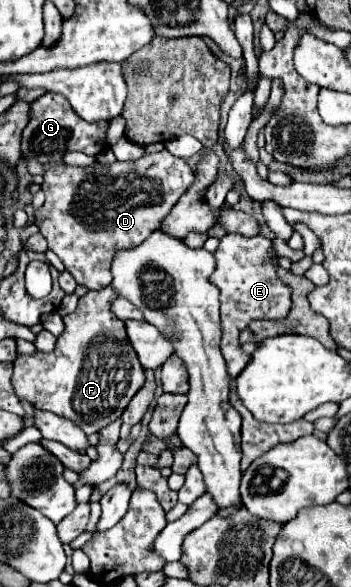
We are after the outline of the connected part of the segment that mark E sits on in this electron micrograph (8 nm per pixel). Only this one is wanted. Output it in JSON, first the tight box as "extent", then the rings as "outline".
{"extent":[210,233,290,379],"outline":[[[226,233],[220,239],[218,249],[214,251],[216,257],[216,271],[212,273],[210,281],[220,289],[220,315],[222,315],[222,341],[220,349],[227,363],[231,379],[236,373],[246,367],[250,355],[240,351],[238,335],[246,329],[252,319],[282,319],[290,311],[290,289],[278,279],[276,263],[272,253],[272,241],[256,235],[256,237],[242,237],[236,233]]]}

